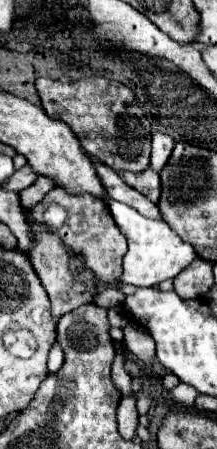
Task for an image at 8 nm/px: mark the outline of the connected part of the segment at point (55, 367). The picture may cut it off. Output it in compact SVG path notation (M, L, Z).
M54 344L52 350L50 350L50 360L48 360L50 374L52 372L58 372L62 368L62 364L64 364L64 352L62 352L62 348L58 344Z

